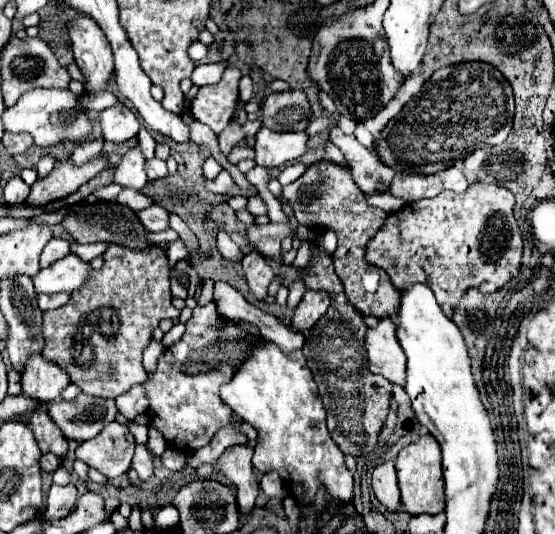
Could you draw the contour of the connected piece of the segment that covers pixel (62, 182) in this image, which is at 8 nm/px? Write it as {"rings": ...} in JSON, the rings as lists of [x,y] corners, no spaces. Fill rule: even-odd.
{"rings":[[[99,155],[99,159],[91,163],[85,163],[83,167],[75,167],[69,159],[57,161],[53,171],[47,177],[35,181],[23,205],[27,209],[43,209],[53,201],[65,199],[67,195],[75,193],[83,183],[93,179],[105,167],[107,167],[107,159],[103,155]]]}

